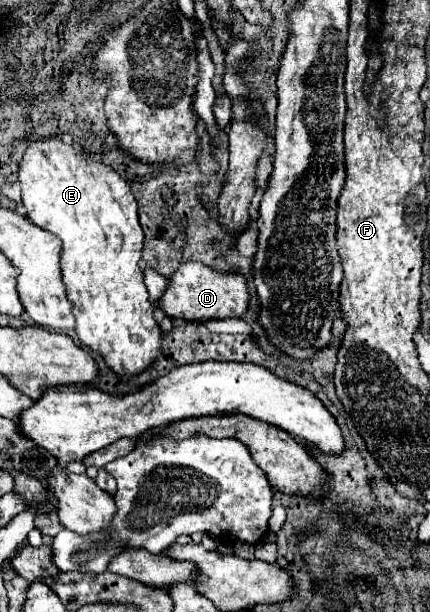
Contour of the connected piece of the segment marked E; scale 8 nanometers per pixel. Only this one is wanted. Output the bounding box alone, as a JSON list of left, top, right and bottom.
[20,135,162,381]

